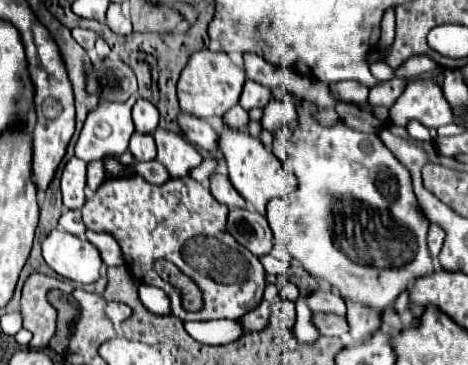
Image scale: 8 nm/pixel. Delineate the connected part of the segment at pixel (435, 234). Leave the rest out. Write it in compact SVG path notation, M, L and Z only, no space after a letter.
M431 224L431 226L429 226L427 244L429 244L429 254L431 254L431 258L433 258L435 262L437 262L437 254L439 254L439 250L441 250L441 246L443 246L443 240L445 240L445 232L443 232L443 228L437 226L437 224Z

